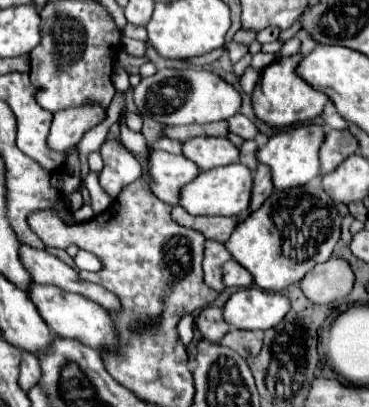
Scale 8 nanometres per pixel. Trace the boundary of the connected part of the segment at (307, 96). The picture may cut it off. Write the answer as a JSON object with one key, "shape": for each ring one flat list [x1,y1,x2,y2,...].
{"shape":[[292,55,274,61,268,65,260,75,260,91,252,93,252,107,260,121,264,121,270,127,292,127,298,123,310,123,322,115,322,109,328,101,328,97,304,83,304,79,298,79,296,67,300,63,302,55]]}

